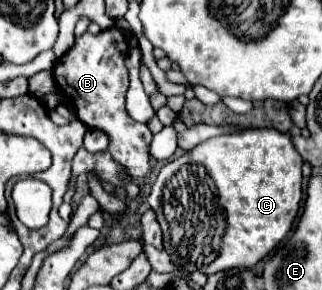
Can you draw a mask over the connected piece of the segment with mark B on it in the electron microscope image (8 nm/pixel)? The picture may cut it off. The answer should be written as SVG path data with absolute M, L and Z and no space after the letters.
M115 26L98 34L83 34L57 59L53 77L65 101L75 109L77 119L89 129L99 129L109 137L107 151L113 159L123 163L127 171L131 171L131 177L143 177L149 171L151 131L145 123L133 121L125 111L125 91L129 87L129 71L125 65L125 57L129 55L127 43L125 33Z

